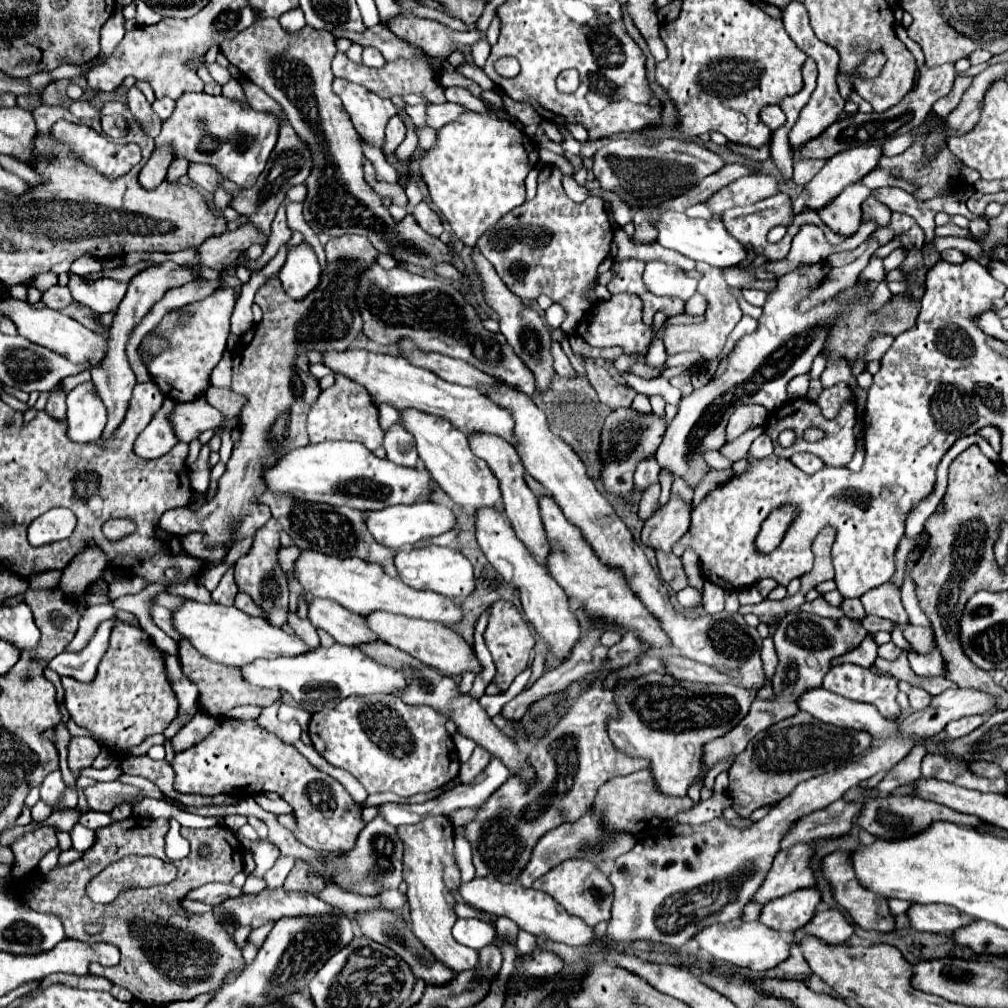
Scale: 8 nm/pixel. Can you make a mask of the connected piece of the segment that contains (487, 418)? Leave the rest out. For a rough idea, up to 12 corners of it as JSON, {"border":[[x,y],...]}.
{"border":[[323,353],[377,401],[513,441],[509,411],[401,355]]}

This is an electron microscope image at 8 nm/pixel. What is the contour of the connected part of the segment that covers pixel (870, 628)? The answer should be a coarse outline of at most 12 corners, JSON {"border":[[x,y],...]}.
{"border":[[868,615],[861,620],[867,632],[891,633],[895,624],[878,616]]}

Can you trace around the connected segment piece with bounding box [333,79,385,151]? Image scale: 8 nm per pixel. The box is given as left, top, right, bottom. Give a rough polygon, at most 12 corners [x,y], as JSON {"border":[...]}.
{"border":[[347,79],[333,81],[355,131],[383,151],[375,93]]}

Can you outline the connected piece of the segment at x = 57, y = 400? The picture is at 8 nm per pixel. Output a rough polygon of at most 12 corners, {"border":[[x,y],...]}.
{"border":[[55,389],[49,397],[47,415],[57,421],[67,419],[65,395]]}

